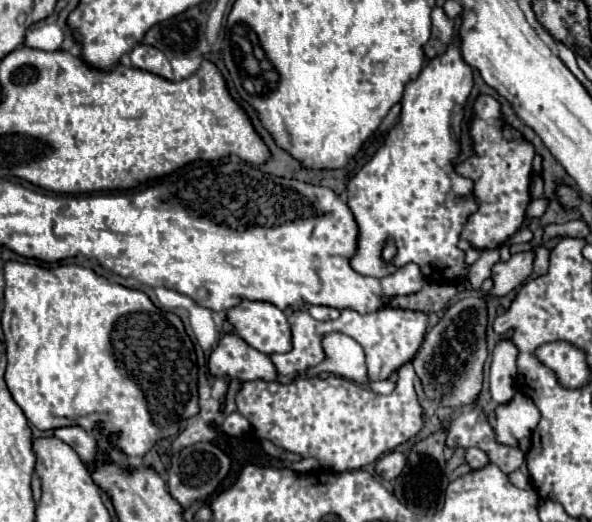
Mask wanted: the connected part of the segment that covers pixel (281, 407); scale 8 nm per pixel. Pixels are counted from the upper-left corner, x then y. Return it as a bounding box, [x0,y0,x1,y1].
[237,363,423,472]

